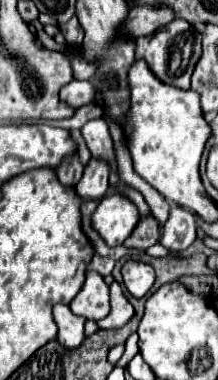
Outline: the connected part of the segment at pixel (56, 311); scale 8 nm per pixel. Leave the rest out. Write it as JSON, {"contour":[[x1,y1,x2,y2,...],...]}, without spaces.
{"contour":[[67,304,53,306,53,318,59,326,57,342,61,342,65,348,77,348,85,340,85,334,83,334,85,318,73,314]]}

